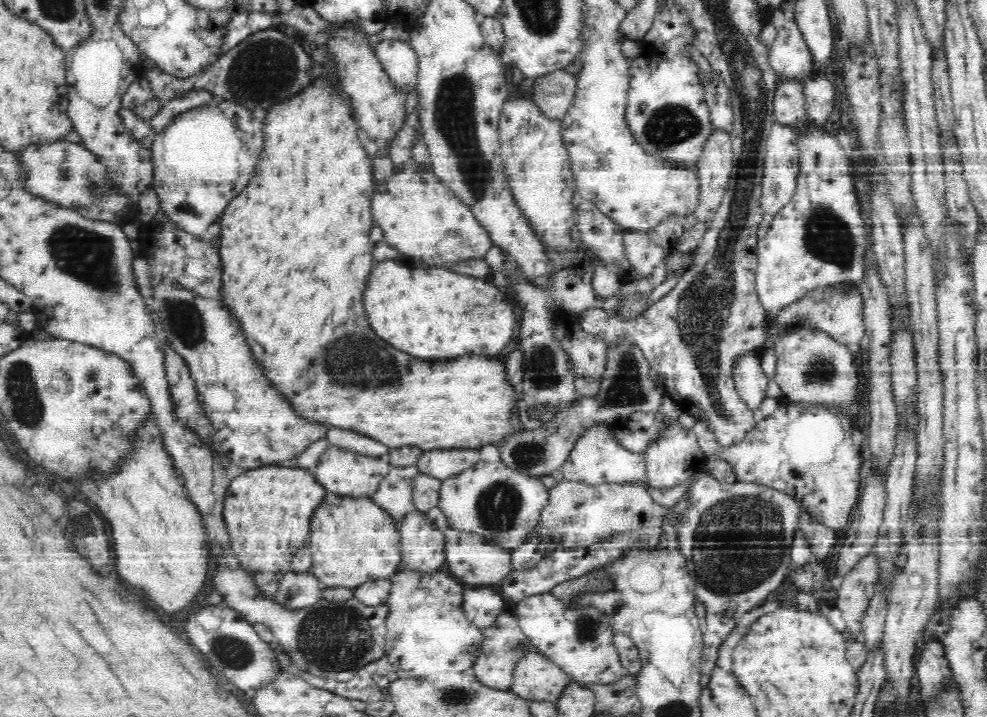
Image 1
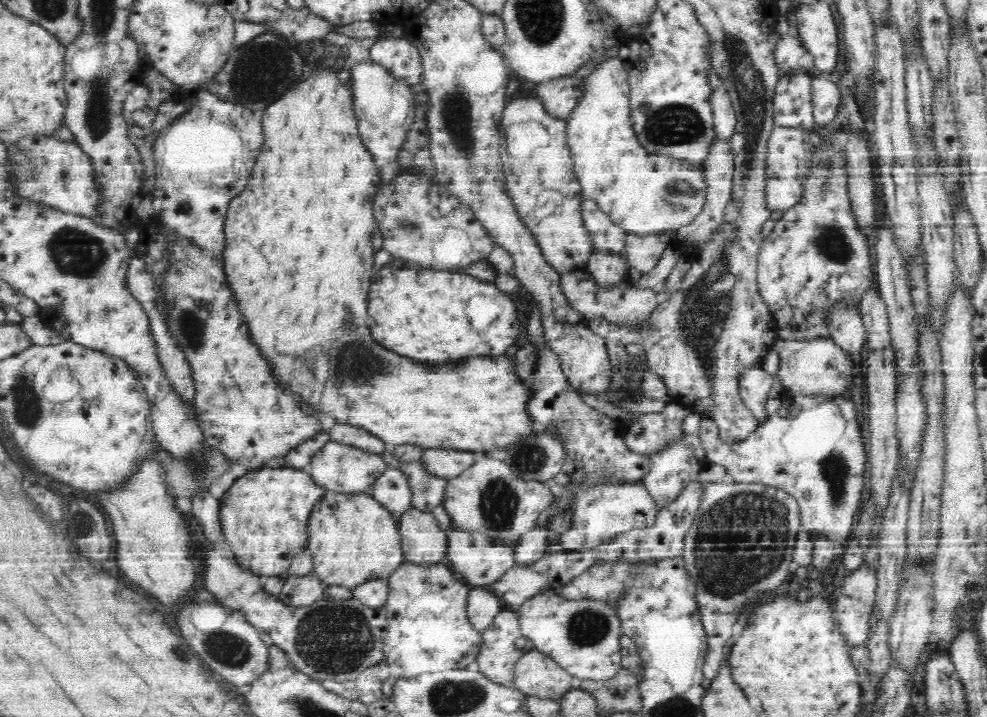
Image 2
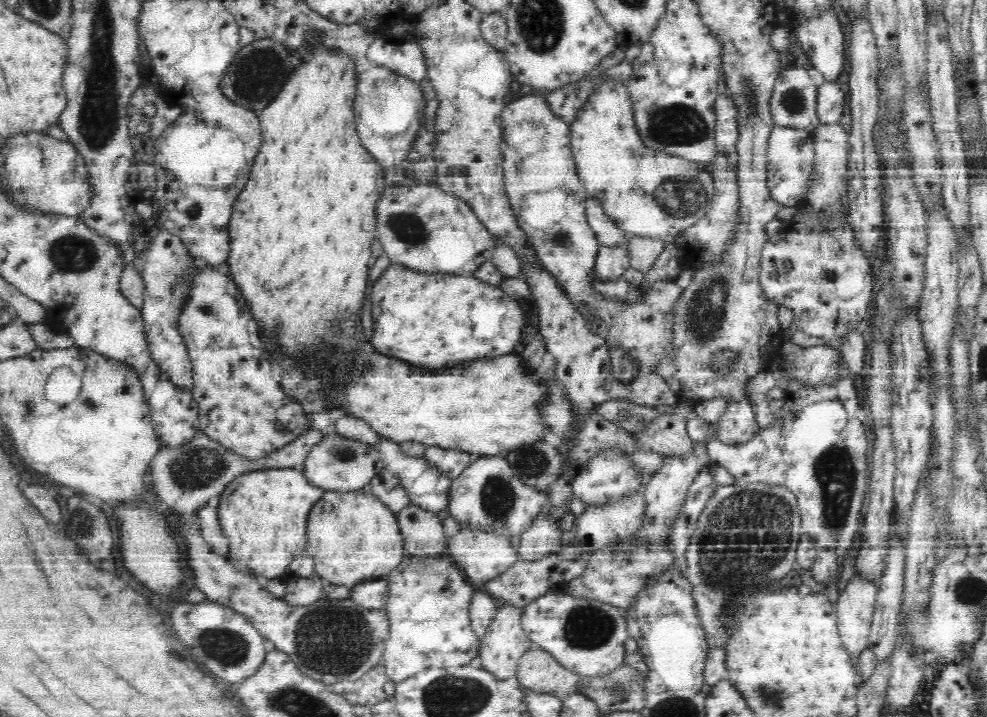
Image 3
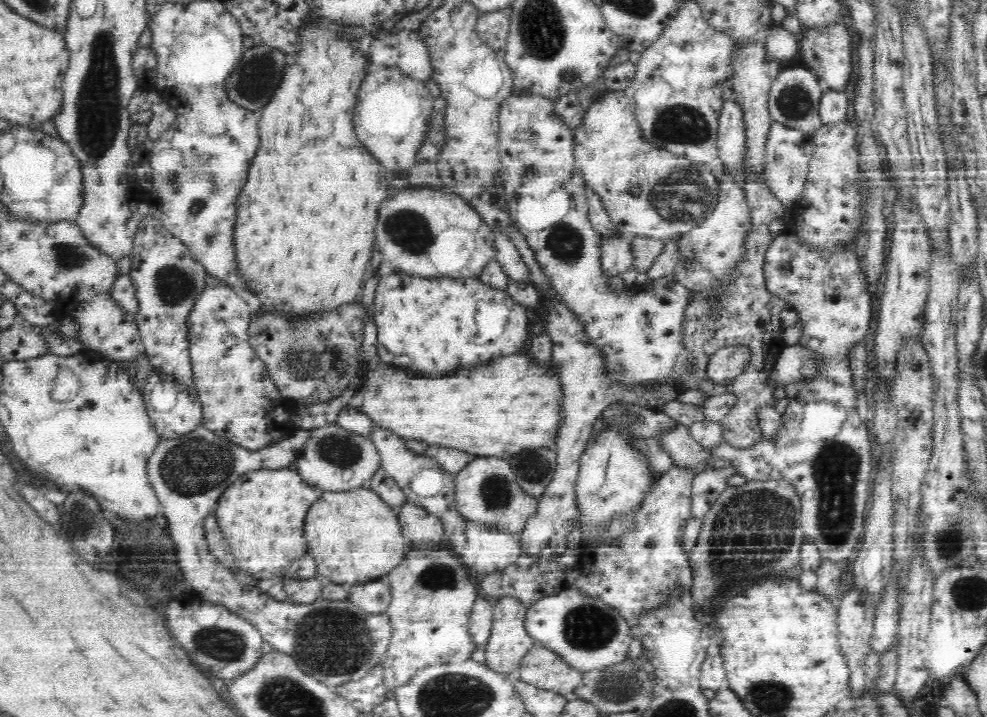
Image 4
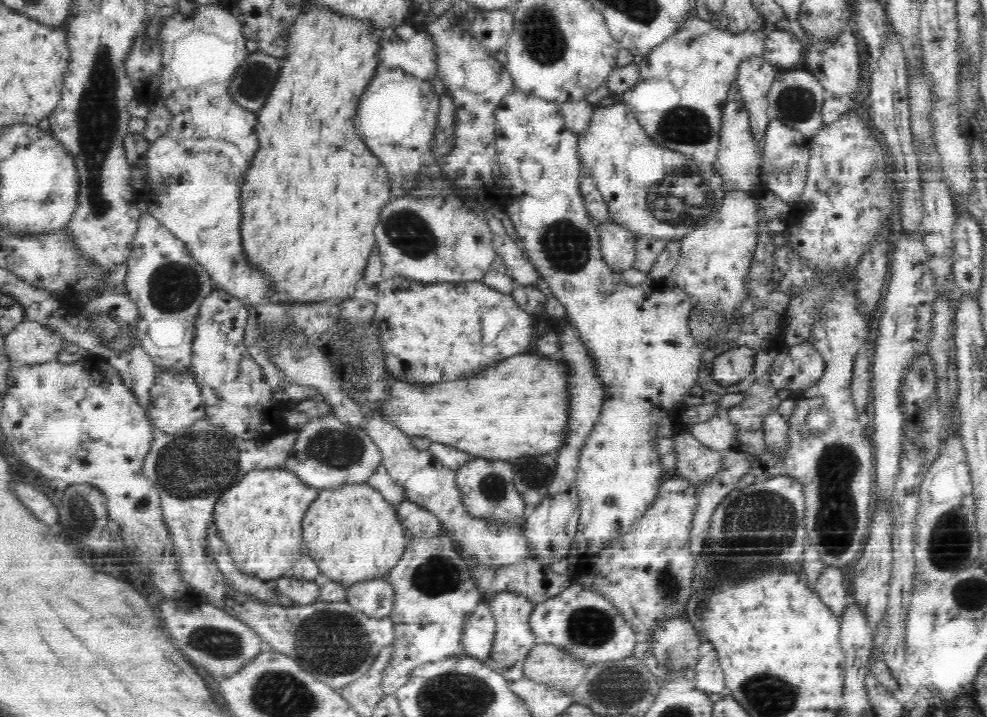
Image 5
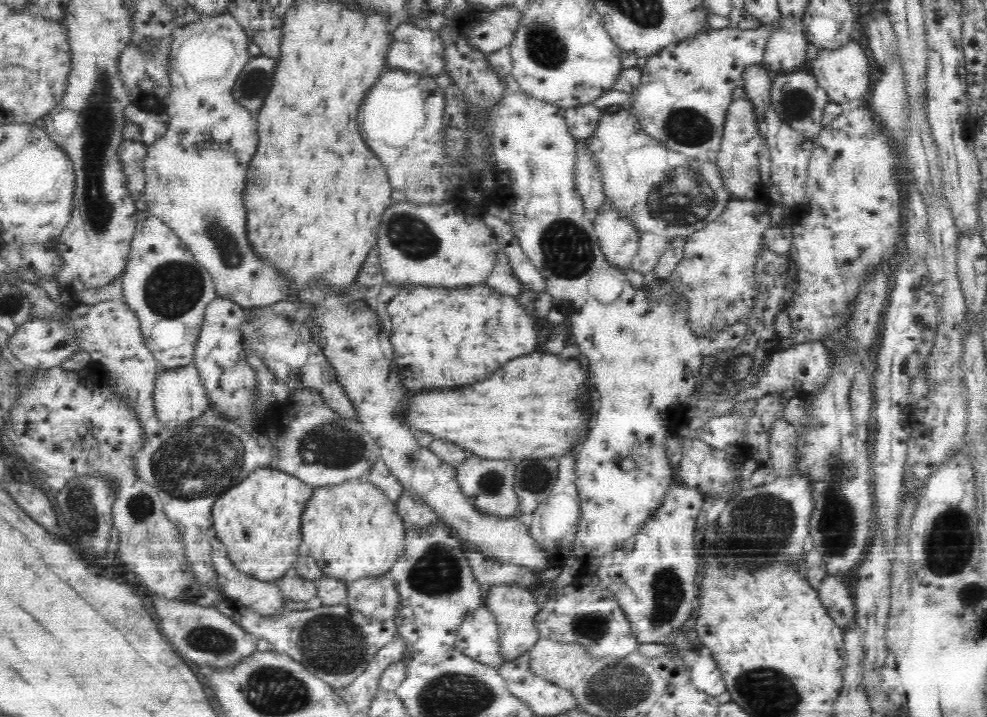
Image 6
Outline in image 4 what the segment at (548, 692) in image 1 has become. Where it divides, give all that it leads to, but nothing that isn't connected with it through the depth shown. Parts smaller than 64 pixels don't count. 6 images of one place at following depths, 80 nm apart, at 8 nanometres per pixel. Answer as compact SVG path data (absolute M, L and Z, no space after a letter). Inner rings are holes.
M542 645L532 647L519 664L519 674L524 682L560 694L571 695L582 682L584 673L584 670L570 666L555 650Z

